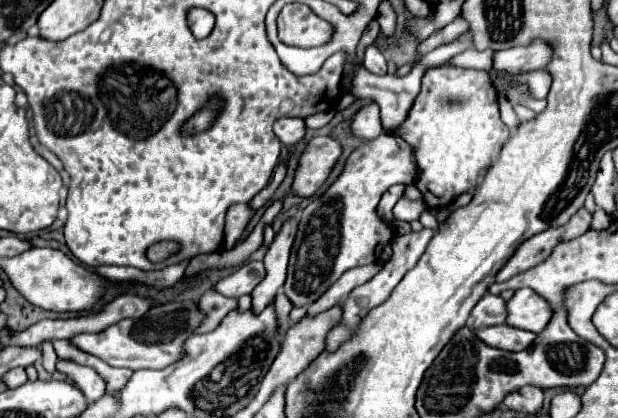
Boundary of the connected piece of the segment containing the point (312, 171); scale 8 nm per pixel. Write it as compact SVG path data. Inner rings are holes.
M329 136L311 138L311 142L305 146L299 158L299 166L295 170L291 184L291 194L301 198L313 196L317 188L327 180L339 154L341 146L333 138Z

